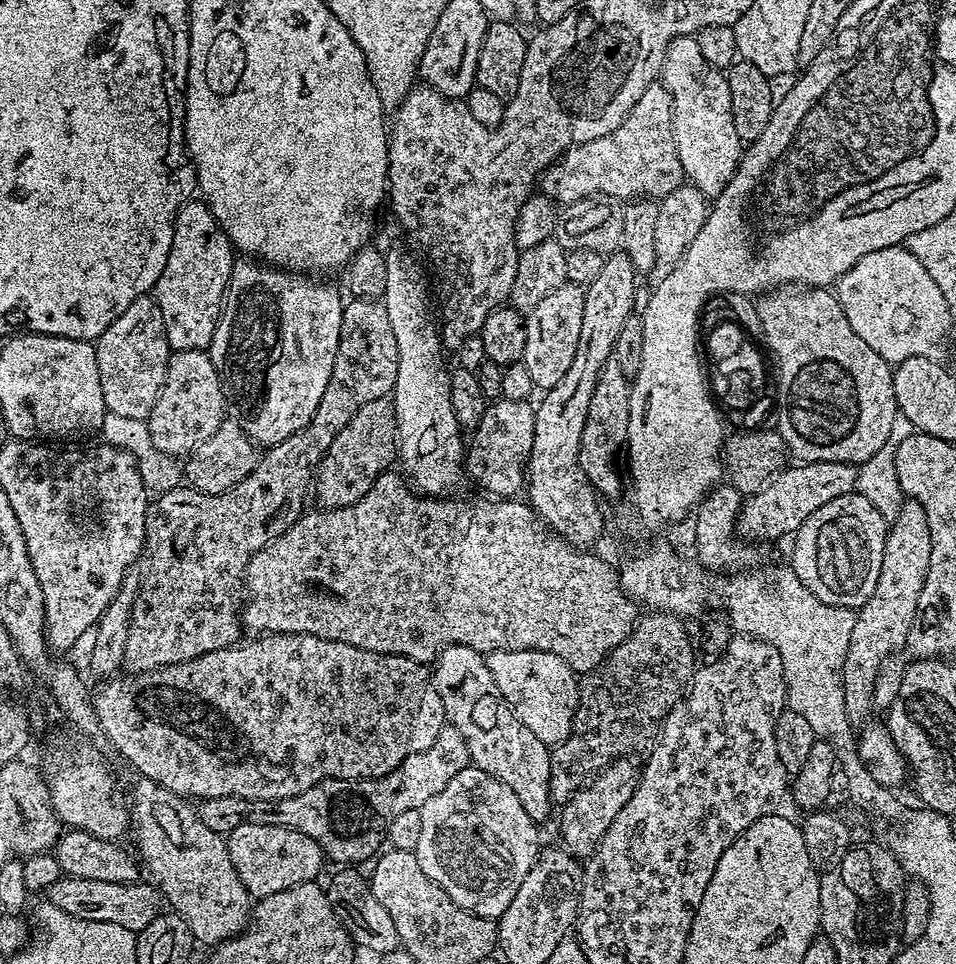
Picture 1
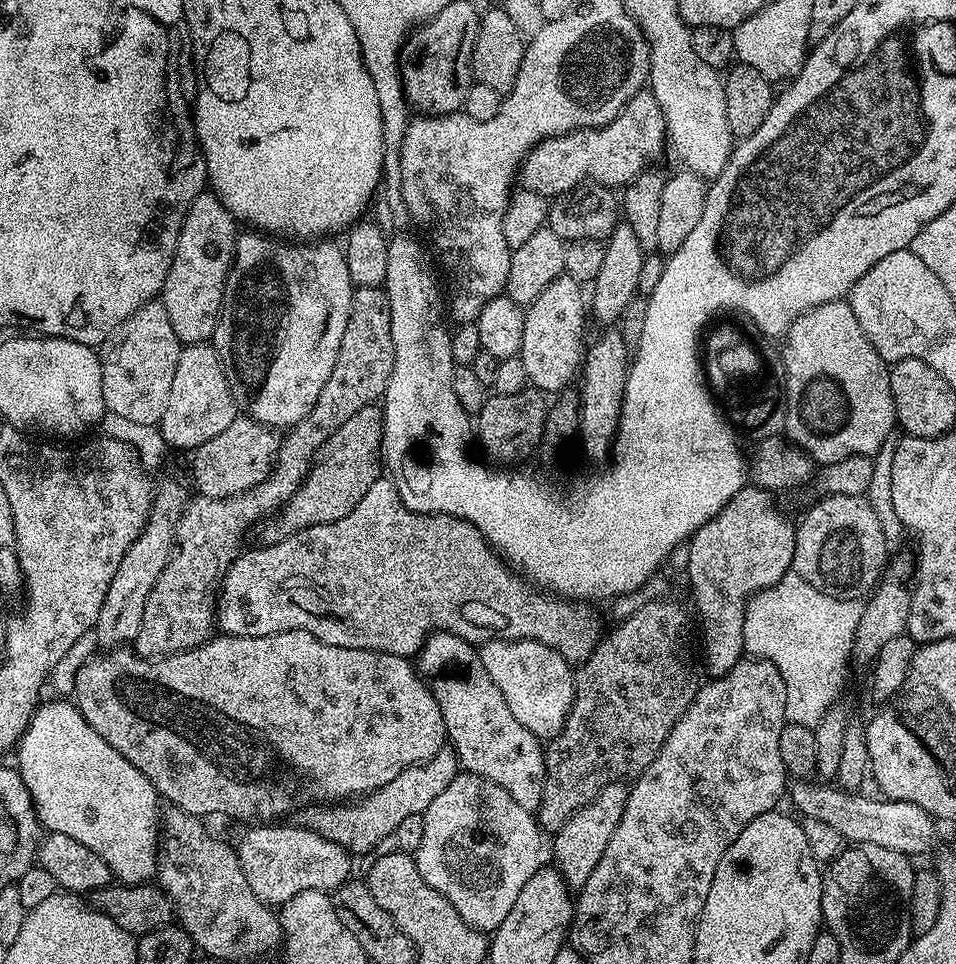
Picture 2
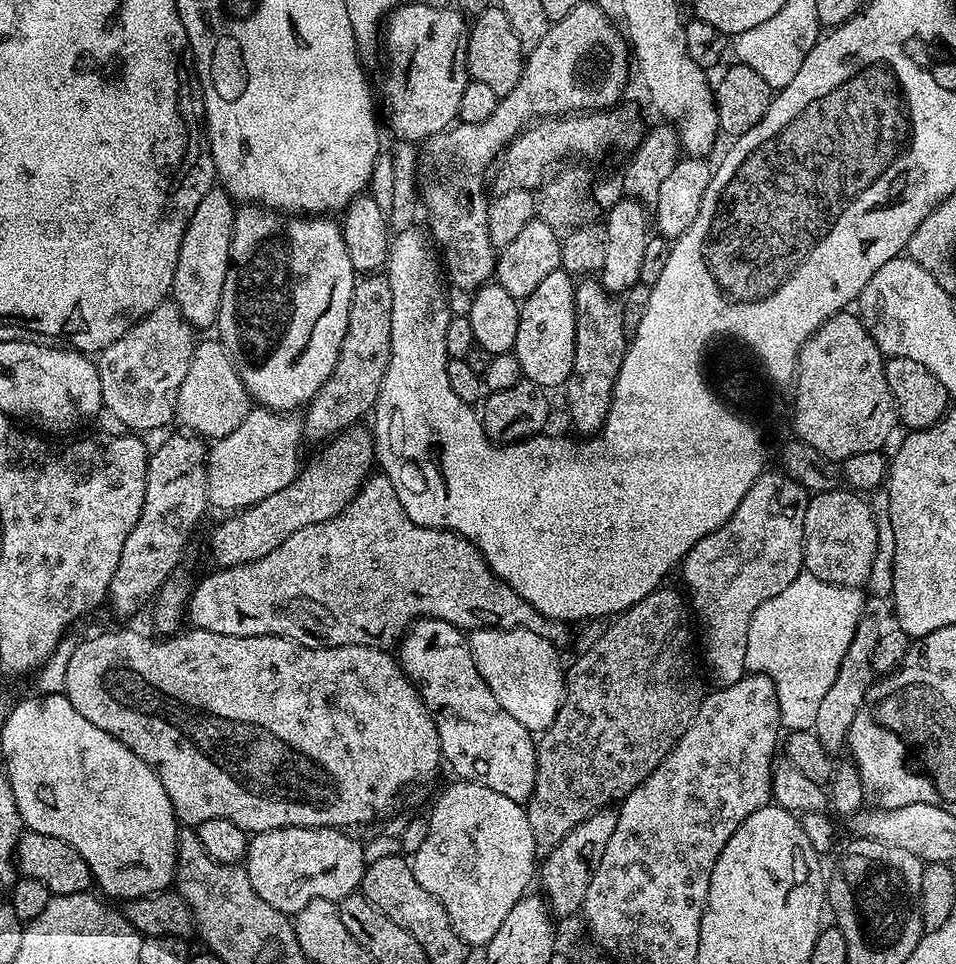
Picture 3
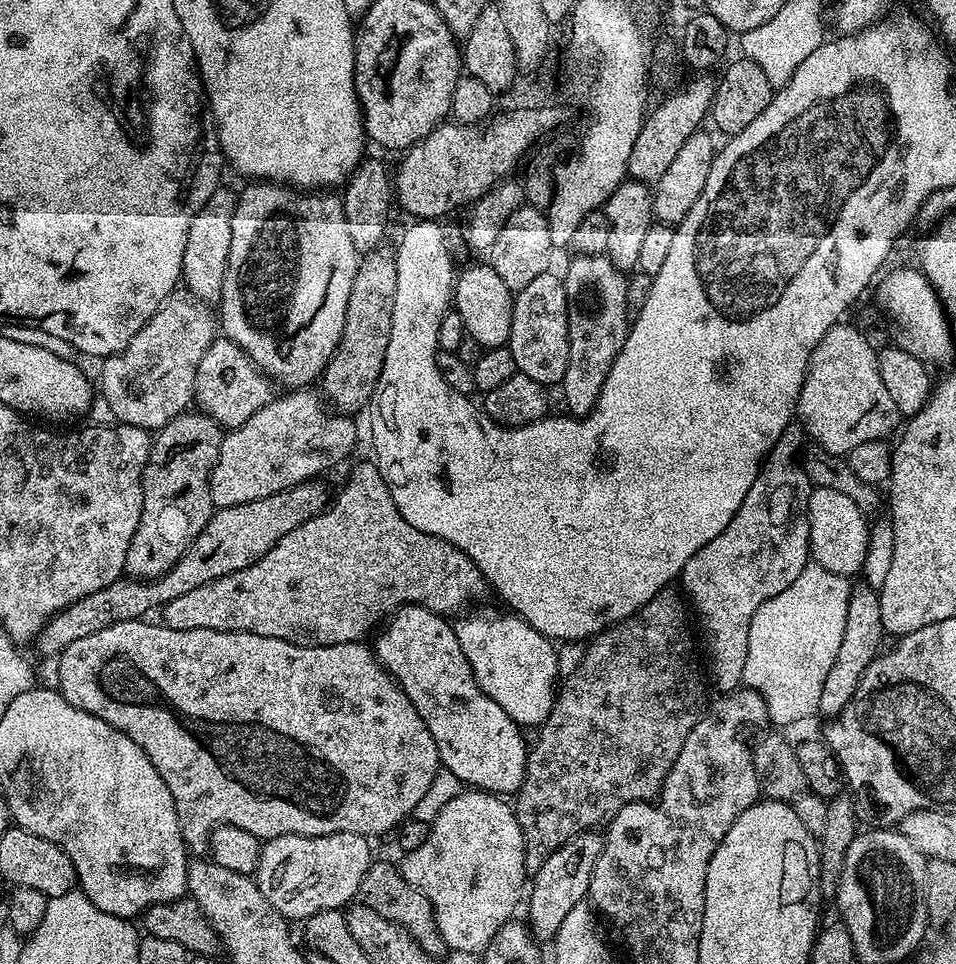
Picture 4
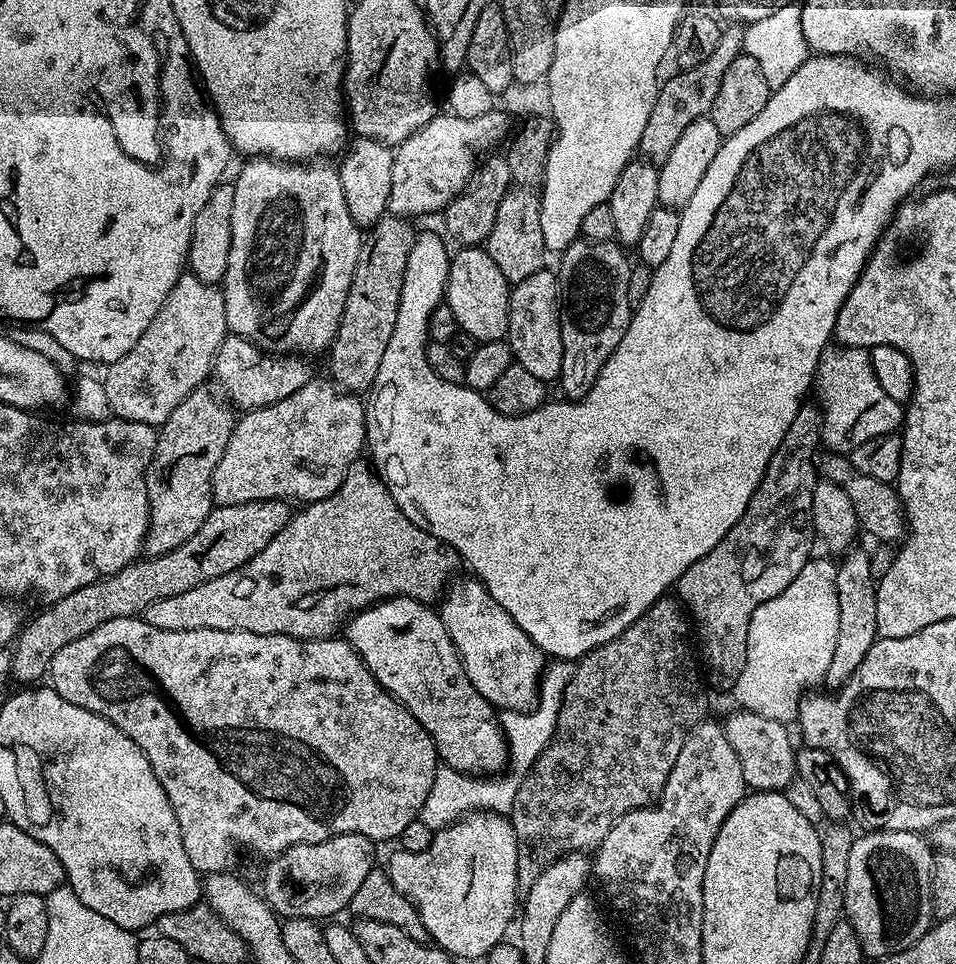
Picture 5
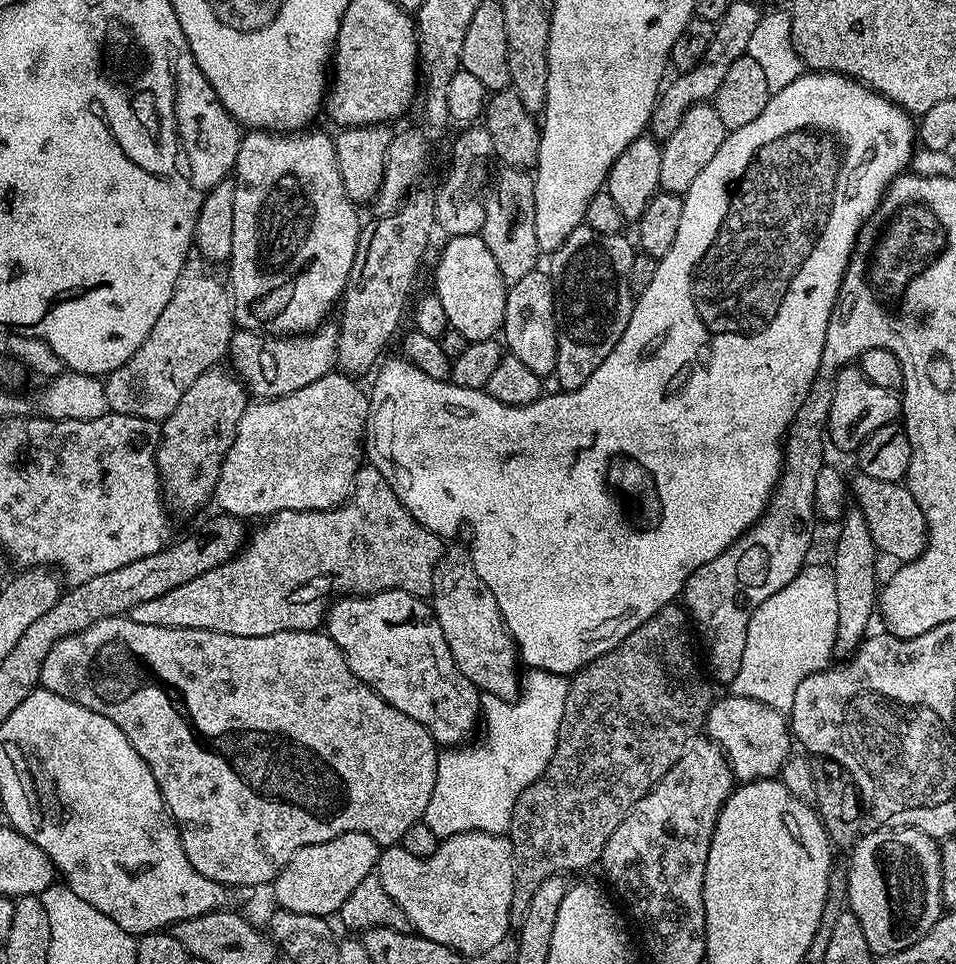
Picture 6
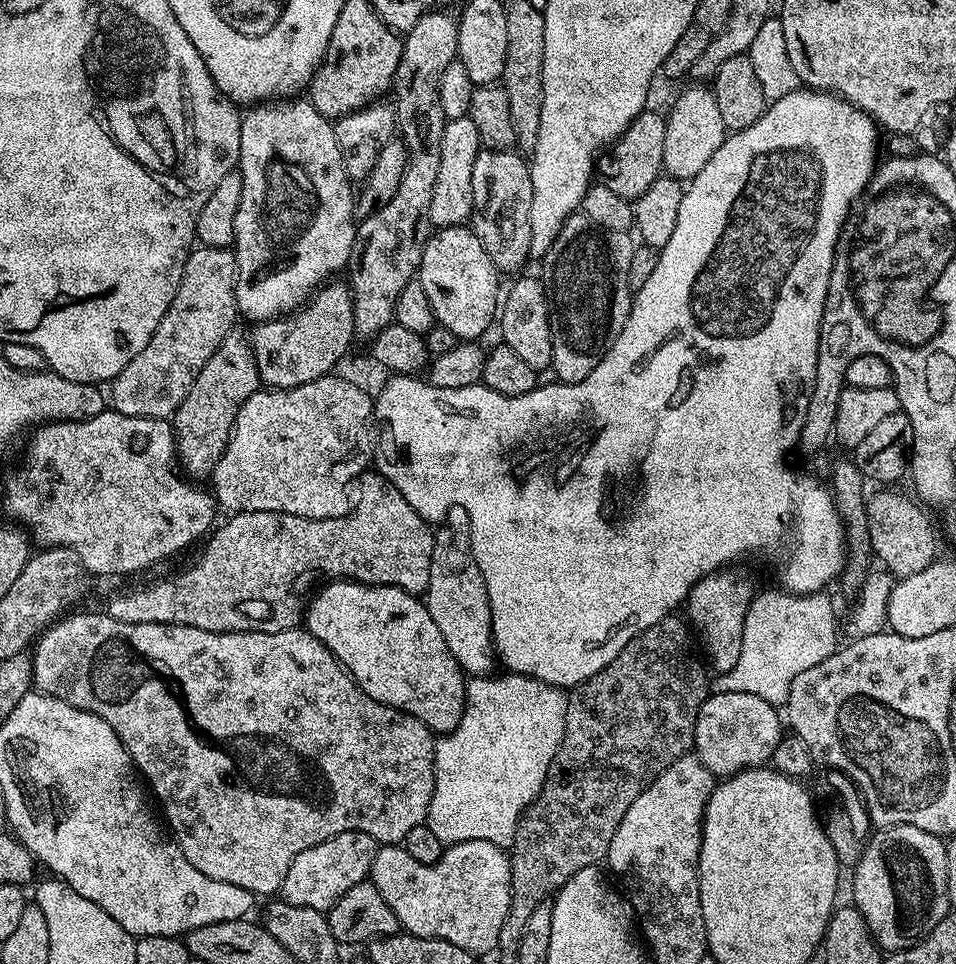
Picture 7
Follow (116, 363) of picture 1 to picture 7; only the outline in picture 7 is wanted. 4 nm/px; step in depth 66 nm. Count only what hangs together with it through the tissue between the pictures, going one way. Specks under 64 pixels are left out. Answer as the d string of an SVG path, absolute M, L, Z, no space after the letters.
M193 247L186 258L174 302L158 322L158 330L146 342L142 354L110 382L110 404L127 416L171 417L186 398L194 378L218 350L222 338L233 331L236 311L236 254L232 248Z

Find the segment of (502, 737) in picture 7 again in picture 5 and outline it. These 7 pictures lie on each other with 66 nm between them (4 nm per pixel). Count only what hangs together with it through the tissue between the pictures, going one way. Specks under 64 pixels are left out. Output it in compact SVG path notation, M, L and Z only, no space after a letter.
M552 660L544 669L536 707L526 712L504 712L499 717L504 739L508 741L510 770L503 774L483 776L459 772L447 766L437 767L434 786L430 786L430 794L426 794L426 802L422 802L422 810L418 817L422 822L426 822L426 826L430 826L433 834L472 812L511 813L514 794L518 794L521 779L528 775L534 762L552 740L560 713L560 697L570 678L574 678L575 669L576 664L571 660Z

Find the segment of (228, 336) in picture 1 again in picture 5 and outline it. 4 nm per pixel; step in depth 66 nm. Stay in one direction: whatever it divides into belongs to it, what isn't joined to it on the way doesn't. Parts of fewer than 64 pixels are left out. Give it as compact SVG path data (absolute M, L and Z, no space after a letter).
M252 158L248 165L237 174L232 184L234 190L234 211L230 213L230 230L232 245L230 246L230 262L222 281L222 291L226 302L226 322L231 335L241 336L257 344L263 352L269 354L308 354L304 352L320 352L329 347L342 318L342 310L346 306L346 294L350 290L350 282L354 278L356 263L362 247L362 232L356 227L354 218L350 218L350 210L346 210L346 194L342 194L340 173L328 162L285 162L271 158Z

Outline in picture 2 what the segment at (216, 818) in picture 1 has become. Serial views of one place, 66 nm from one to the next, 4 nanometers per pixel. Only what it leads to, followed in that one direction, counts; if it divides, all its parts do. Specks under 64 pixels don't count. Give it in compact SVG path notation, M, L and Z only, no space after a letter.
M445 746L421 764L410 766L394 778L394 782L386 782L377 792L367 793L351 802L328 802L323 806L309 806L303 809L303 823L312 831L322 834L322 838L330 838L338 846L342 846L350 854L368 852L379 840L391 837L398 830L398 825L405 818L423 816L424 812L454 782L461 771L460 760L451 747Z

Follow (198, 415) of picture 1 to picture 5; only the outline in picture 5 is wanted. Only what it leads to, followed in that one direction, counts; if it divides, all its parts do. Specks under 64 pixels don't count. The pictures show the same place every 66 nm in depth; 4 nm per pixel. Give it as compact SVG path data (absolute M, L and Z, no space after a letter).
M229 334L225 336L216 355L214 380L220 383L219 391L227 397L233 409L261 408L282 402L282 398L290 398L290 394L302 390L302 386L314 378L311 366L304 360L307 359L296 354L263 352L257 344L251 344L246 338Z

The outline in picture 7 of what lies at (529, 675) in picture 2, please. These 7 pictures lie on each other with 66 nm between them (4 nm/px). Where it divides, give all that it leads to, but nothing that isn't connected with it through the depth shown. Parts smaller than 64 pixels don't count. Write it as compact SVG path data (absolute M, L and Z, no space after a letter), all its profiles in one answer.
M452 507L434 532L428 591L423 593L422 599L430 610L430 618L434 618L438 625L442 638L446 638L450 654L454 654L458 666L469 677L474 677L486 676L493 671L494 645L486 582L478 570L478 562L474 562L471 538L472 527L466 510Z

